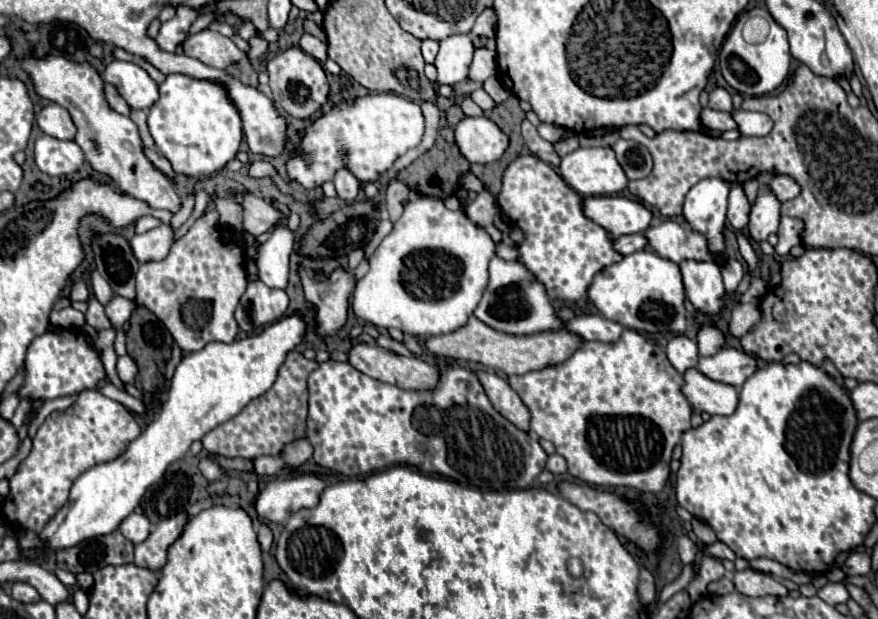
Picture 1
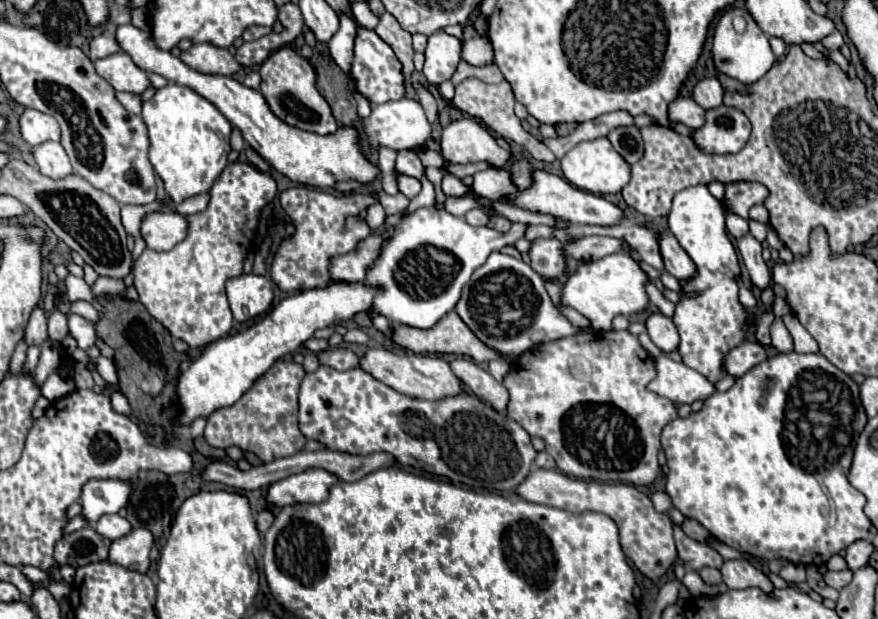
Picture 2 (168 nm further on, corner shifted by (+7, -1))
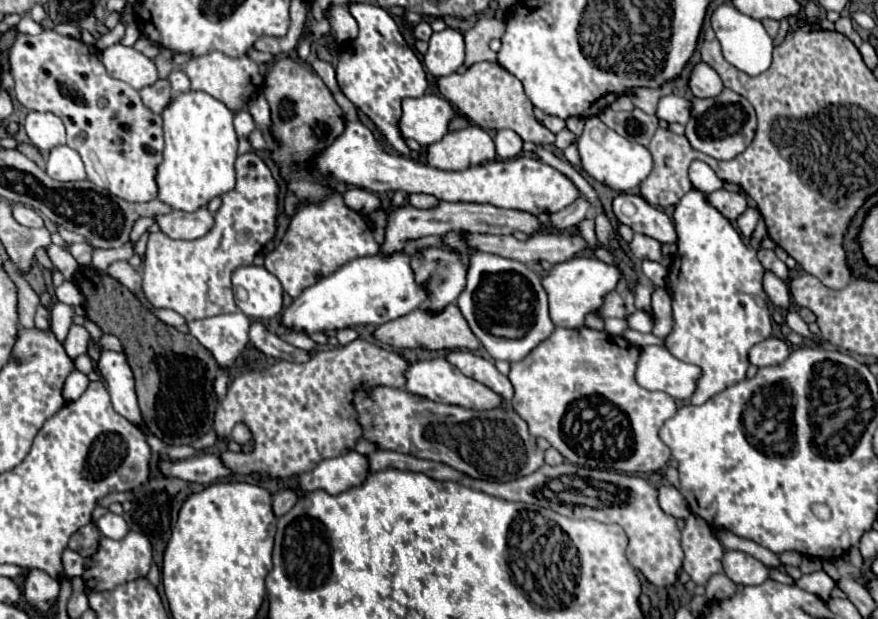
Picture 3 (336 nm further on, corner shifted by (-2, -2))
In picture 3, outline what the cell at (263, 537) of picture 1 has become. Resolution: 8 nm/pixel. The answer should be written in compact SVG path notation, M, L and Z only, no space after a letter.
M279 489L275 495L273 495L273 513L277 517L285 515L295 503L297 503L297 493L293 489Z

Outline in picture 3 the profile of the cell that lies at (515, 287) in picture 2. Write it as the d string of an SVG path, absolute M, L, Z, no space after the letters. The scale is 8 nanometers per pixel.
M479 253L477 257L473 257L473 261L469 259L467 283L457 299L457 305L463 317L467 319L471 331L475 333L479 343L485 347L491 359L503 359L509 363L519 361L527 357L529 351L537 347L543 339L547 339L547 335L551 335L551 331L555 329L555 325L551 323L547 315L547 295L543 291L543 285L539 283L539 275L527 269L525 263L491 255L491 253Z

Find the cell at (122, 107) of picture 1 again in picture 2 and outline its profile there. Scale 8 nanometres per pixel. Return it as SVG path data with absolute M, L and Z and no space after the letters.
M116 92L116 98L118 102L132 114L140 114L140 108L142 108L142 100L140 96L136 94L128 94L128 92Z

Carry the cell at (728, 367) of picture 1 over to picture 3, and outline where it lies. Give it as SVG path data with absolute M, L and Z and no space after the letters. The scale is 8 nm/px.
M769 337L761 343L757 343L749 351L749 361L757 367L767 367L767 365L777 365L789 357L789 343L785 339Z

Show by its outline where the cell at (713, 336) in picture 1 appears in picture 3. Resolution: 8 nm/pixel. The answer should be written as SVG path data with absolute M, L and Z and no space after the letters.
M691 189L687 195L683 195L683 199L675 207L673 219L679 249L671 261L667 275L667 289L673 299L673 329L665 337L665 347L673 357L693 363L701 369L695 393L691 395L691 403L701 405L731 383L743 381L749 367L749 349L771 335L771 315L767 305L769 301L763 291L765 269L757 259L757 251L743 243L741 235L729 223L729 219L719 215L719 211L715 211L715 207L705 201L701 191Z

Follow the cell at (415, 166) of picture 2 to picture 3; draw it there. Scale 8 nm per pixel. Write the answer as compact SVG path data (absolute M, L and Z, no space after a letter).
M355 3L349 5L349 11L359 23L359 35L349 43L353 51L341 51L339 55L341 61L337 61L335 65L337 85L343 95L375 123L379 133L395 151L399 151L401 155L409 155L411 151L399 133L401 101L407 97L421 97L425 93L425 69L415 51L403 39L393 17L385 9L381 9L379 5Z

